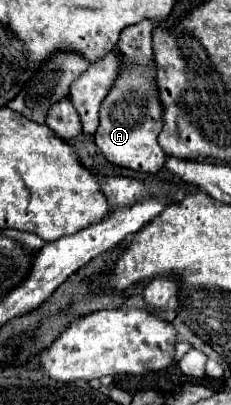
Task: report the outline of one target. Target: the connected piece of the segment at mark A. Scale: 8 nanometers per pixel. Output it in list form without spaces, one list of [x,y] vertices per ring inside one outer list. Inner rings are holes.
[[[142,20],[140,24],[128,26],[120,34],[118,56],[122,62],[122,74],[114,80],[108,96],[100,104],[100,126],[94,132],[94,142],[104,154],[104,158],[120,168],[156,174],[164,168],[166,152],[158,144],[158,134],[162,132],[162,104],[158,96],[158,80],[156,64],[152,54],[152,30],[154,24],[150,20]]]

